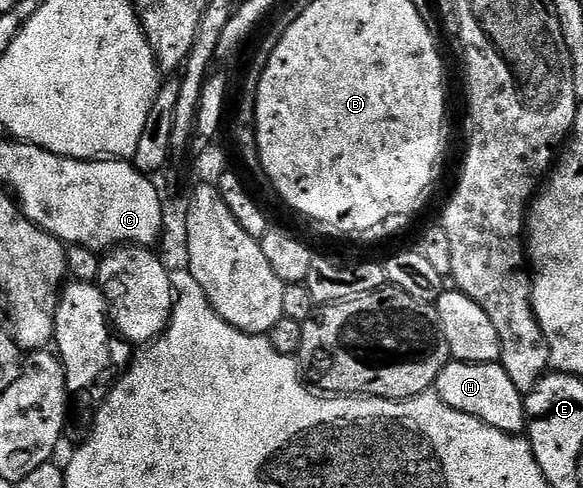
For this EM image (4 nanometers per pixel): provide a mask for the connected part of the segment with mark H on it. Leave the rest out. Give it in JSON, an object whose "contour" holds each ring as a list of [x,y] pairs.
{"contour":[[[448,360],[441,375],[435,380],[434,392],[453,411],[461,411],[465,415],[473,415],[481,419],[489,427],[497,427],[497,431],[505,431],[512,435],[524,432],[527,420],[527,407],[524,394],[517,391],[517,383],[509,379],[509,371],[501,363],[469,363],[468,361]]]}

